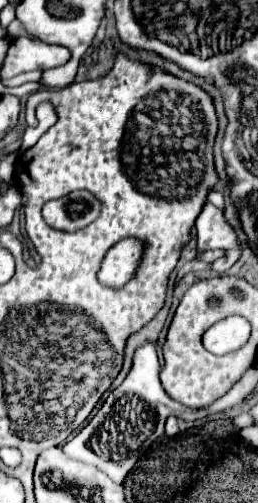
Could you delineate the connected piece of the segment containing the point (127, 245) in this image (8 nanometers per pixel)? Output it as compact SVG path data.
M133 239L119 241L113 245L113 249L107 253L103 265L101 265L101 283L113 287L113 285L123 285L133 277L137 271L137 261L141 259L141 243Z

